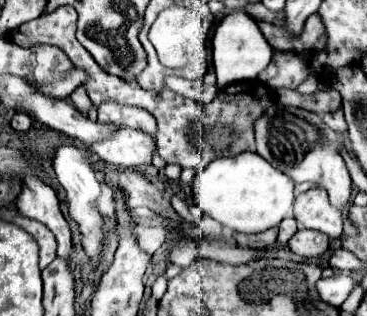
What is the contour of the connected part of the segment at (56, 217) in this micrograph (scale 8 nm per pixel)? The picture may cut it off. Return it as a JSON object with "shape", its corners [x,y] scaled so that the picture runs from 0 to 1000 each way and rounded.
{"shape":[[[74,554],[63,566],[63,598],[46,617],[46,661],[68,687],[128,712],[161,769],[155,807],[172,820],[188,813],[193,731],[188,731],[188,706],[177,699],[177,687],[161,661],[161,630],[155,630],[155,611],[144,604],[144,592],[134,592],[95,554]]]}

